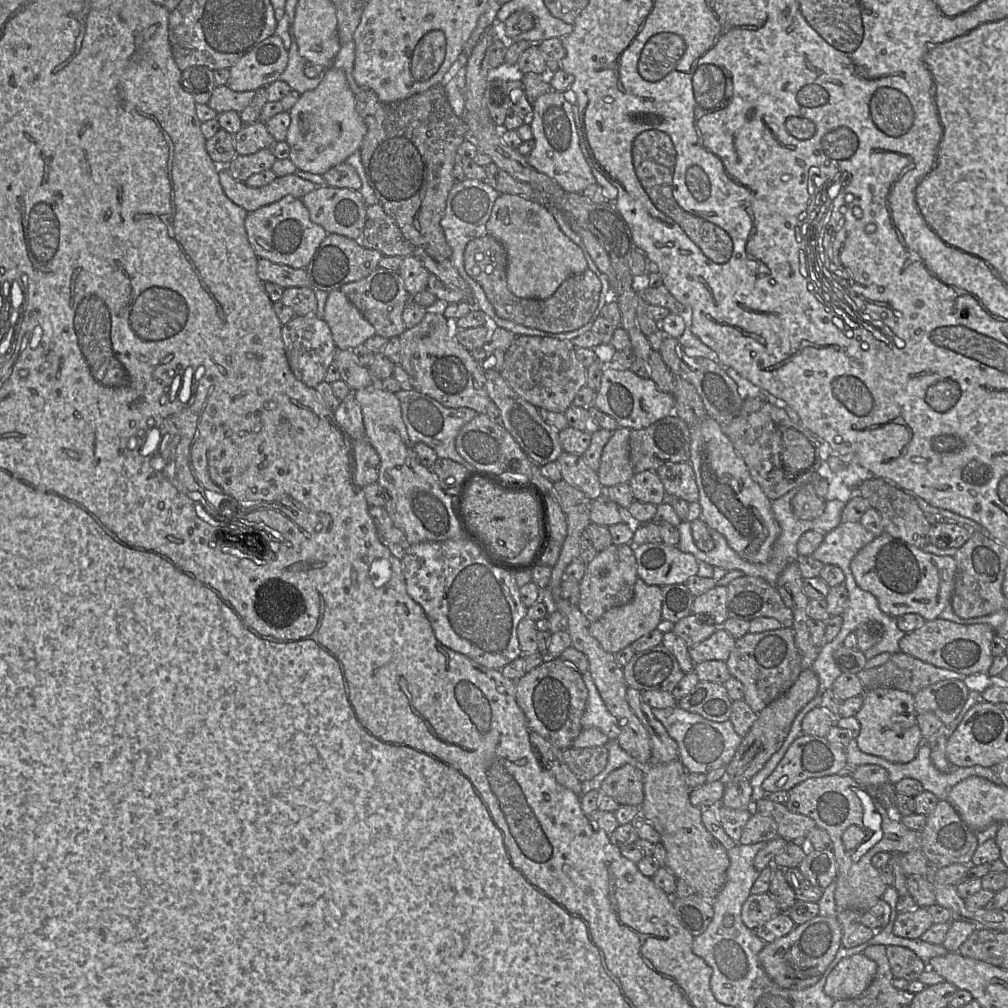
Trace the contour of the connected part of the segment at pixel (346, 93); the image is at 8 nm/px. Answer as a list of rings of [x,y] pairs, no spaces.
[[[327,68],[320,85],[302,94],[289,111],[291,122],[286,143],[290,146],[289,159],[298,170],[323,175],[333,166],[345,163],[353,153],[359,151],[367,127],[355,107],[355,94],[351,90],[346,73],[343,70]]]

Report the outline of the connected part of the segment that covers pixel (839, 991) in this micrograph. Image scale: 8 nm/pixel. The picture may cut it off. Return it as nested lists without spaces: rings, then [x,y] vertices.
[[[862,954],[843,958],[827,976],[824,991],[834,1000],[856,998],[867,989],[876,972],[876,962]]]

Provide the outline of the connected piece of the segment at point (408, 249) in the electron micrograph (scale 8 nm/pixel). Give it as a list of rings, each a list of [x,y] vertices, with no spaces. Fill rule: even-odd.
[[[380,204],[367,206],[363,232],[355,241],[364,248],[378,250],[386,256],[414,256],[417,251]]]

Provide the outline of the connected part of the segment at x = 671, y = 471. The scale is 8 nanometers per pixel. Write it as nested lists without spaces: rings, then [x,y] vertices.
[[[689,462],[665,464],[656,470],[666,494],[689,503],[698,502],[699,491],[695,474]]]

